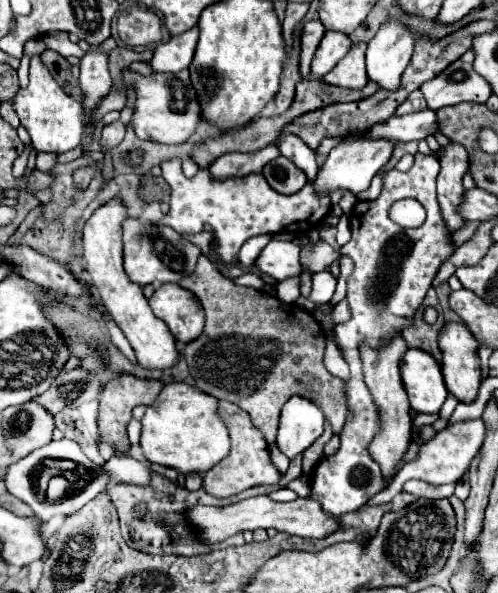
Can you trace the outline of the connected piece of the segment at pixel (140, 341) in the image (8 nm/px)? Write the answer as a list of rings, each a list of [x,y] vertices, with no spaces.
[[[112,198],[112,200],[108,200],[106,204],[102,204],[98,210],[94,210],[94,214],[86,220],[86,224],[84,224],[84,246],[86,246],[86,250],[82,252],[82,256],[84,256],[84,260],[86,260],[86,270],[88,270],[88,276],[90,276],[90,280],[92,280],[92,286],[98,290],[98,294],[100,294],[100,300],[102,300],[102,304],[106,306],[106,310],[110,312],[110,316],[114,318],[114,322],[122,328],[122,332],[124,332],[124,336],[128,338],[128,342],[130,342],[130,346],[134,348],[134,352],[136,352],[136,360],[142,364],[142,366],[146,366],[146,368],[168,368],[168,366],[174,366],[176,364],[176,360],[178,360],[178,350],[176,350],[176,346],[174,346],[174,336],[172,336],[172,332],[168,330],[168,326],[166,326],[166,322],[162,322],[160,318],[156,318],[154,316],[154,312],[152,312],[152,308],[148,306],[148,300],[146,300],[146,296],[142,294],[142,286],[140,284],[134,284],[130,278],[128,278],[128,274],[126,274],[126,270],[124,270],[124,242],[122,242],[122,222],[124,220],[128,220],[128,208],[126,208],[126,204],[122,202],[122,198]]]

